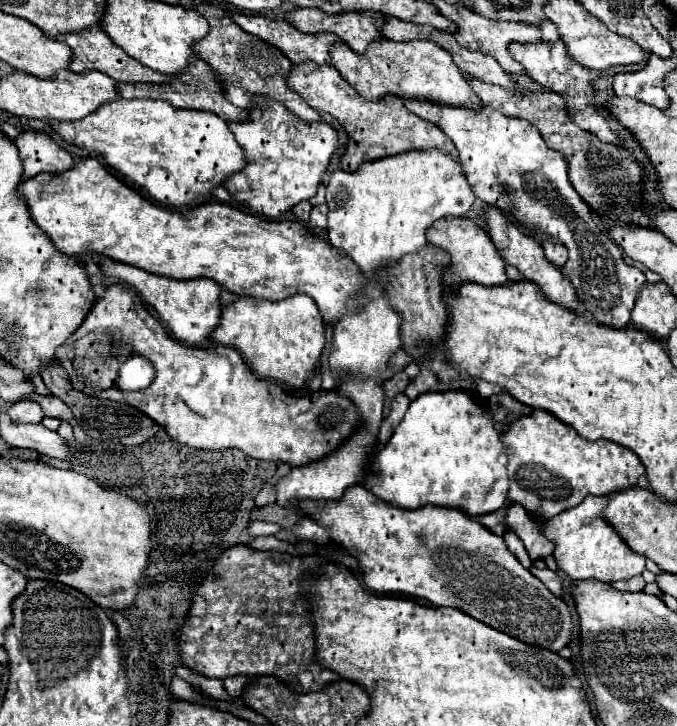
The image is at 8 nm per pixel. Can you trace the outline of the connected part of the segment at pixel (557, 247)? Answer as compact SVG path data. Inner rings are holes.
M544 242L542 246L544 246L546 258L548 258L554 266L562 266L562 264L566 262L568 252L566 252L566 248L562 248L562 244L558 244L558 242Z

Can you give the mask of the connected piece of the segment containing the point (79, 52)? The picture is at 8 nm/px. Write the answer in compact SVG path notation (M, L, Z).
M92 28L80 34L62 34L58 36L58 40L64 40L70 48L72 48L72 62L70 62L70 70L74 72L86 72L86 70L100 70L104 74L108 74L110 78L118 80L118 82L128 82L128 84L136 84L136 82L150 82L150 84L164 84L170 82L170 78L166 74L154 72L150 68L146 68L144 64L140 64L138 60L126 56L126 52L122 48L118 48L110 36L104 30Z

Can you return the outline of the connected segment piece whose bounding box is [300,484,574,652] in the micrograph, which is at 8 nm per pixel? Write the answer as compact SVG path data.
M362 484L350 486L344 492L342 500L328 502L328 508L330 504L332 510L324 510L324 502L306 500L300 508L304 514L310 514L314 520L328 526L332 540L342 544L354 558L358 558L364 582L370 590L378 594L398 592L404 596L428 600L432 606L458 608L504 634L552 652L562 650L570 642L574 622L566 602L554 596L536 576L532 576L530 570L526 570L518 562L518 558L508 550L502 536L490 532L486 526L466 516L466 512L432 504L428 504L426 508L402 510L386 500L378 500L378 496L368 492Z

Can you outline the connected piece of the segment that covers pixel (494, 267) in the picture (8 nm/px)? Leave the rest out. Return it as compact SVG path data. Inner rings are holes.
M468 218L438 220L428 228L426 238L430 244L446 250L452 258L450 270L446 270L444 280L458 280L460 284L462 282L476 282L482 286L504 286L508 282L506 262L496 252L490 236L480 226L476 226L472 220L468 220Z

